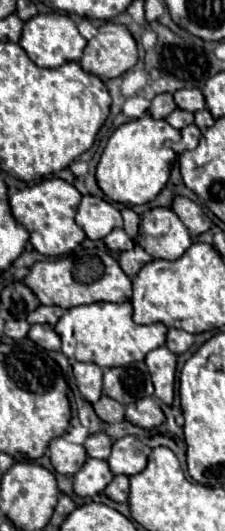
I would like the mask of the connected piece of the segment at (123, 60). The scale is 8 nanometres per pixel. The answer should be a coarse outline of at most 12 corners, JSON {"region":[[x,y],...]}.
{"region":[[104,23],[80,65],[102,81],[138,61],[138,47],[120,23]]}

